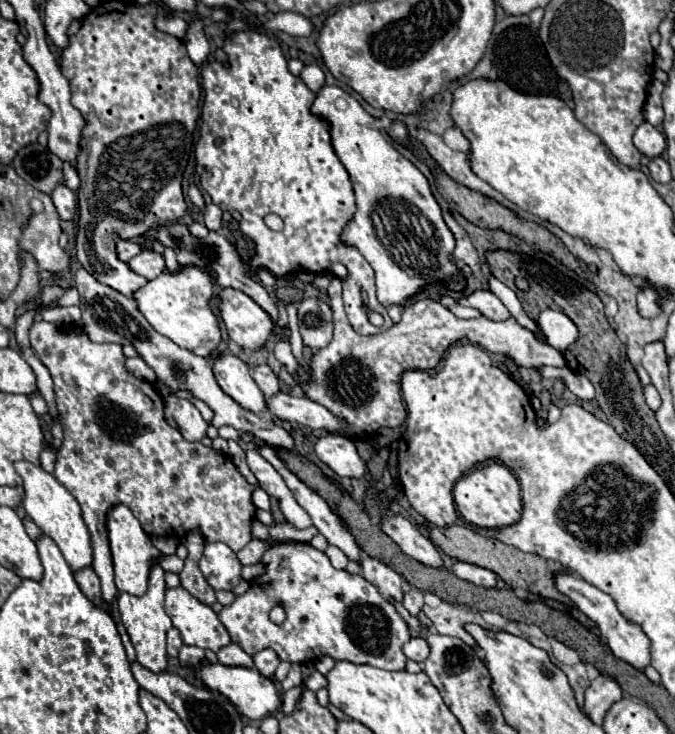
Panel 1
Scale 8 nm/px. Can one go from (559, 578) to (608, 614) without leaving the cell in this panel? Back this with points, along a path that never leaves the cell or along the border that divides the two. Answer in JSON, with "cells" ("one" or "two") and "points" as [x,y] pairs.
{"cells":"one","points":[[608,603]]}

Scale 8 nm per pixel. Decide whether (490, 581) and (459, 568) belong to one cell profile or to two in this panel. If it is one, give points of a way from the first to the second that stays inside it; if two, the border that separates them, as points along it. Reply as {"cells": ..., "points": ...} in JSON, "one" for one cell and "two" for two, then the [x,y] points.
{"cells":"one","points":[[488,577]]}

